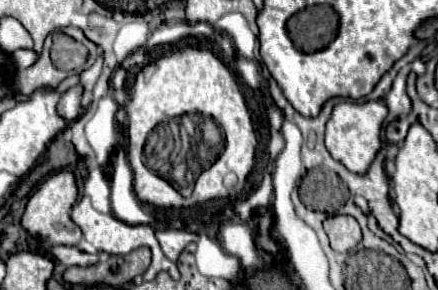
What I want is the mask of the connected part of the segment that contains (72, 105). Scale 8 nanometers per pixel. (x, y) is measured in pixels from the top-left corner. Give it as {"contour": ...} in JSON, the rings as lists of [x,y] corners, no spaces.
{"contour":[[[71,87],[59,101],[57,105],[57,113],[59,117],[63,117],[67,123],[75,121],[77,115],[79,115],[79,109],[81,109],[81,87]]]}

